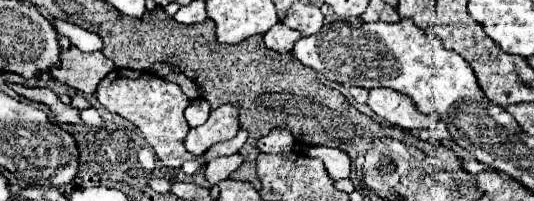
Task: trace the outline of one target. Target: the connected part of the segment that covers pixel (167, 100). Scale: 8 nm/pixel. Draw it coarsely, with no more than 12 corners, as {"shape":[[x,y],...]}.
{"shape":[[116,68],[98,84],[108,112],[140,128],[164,166],[184,148],[190,100],[152,72]]}

